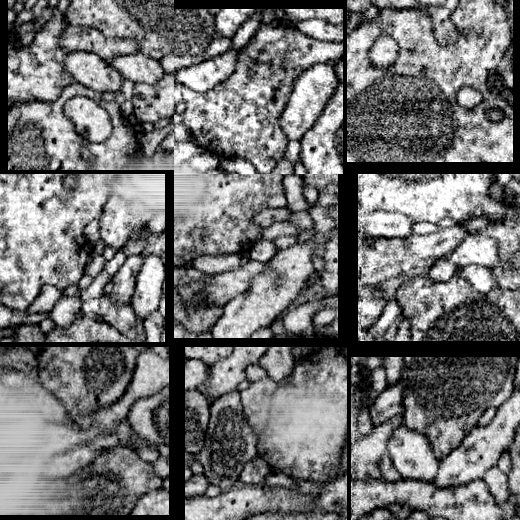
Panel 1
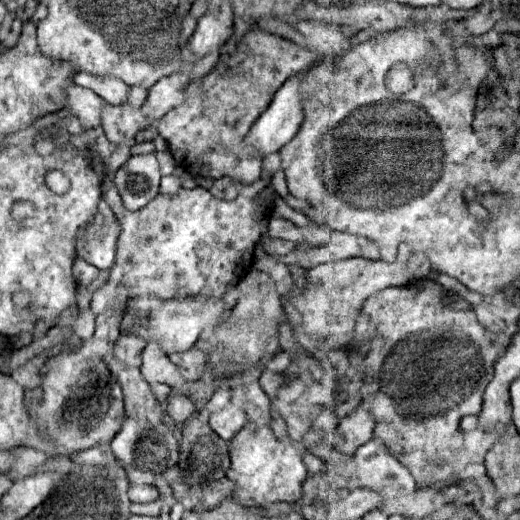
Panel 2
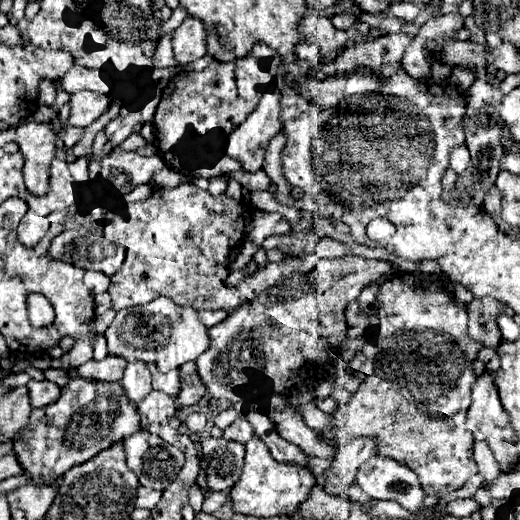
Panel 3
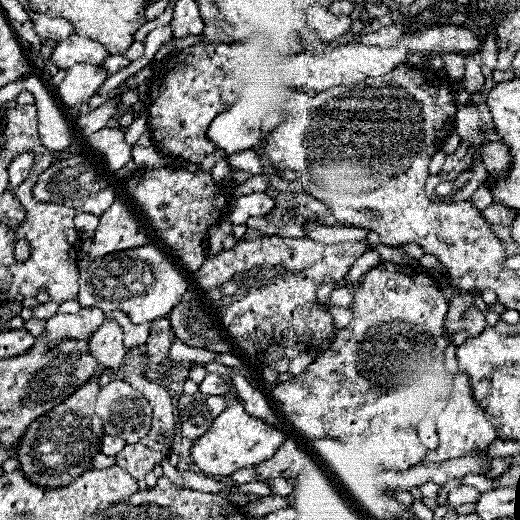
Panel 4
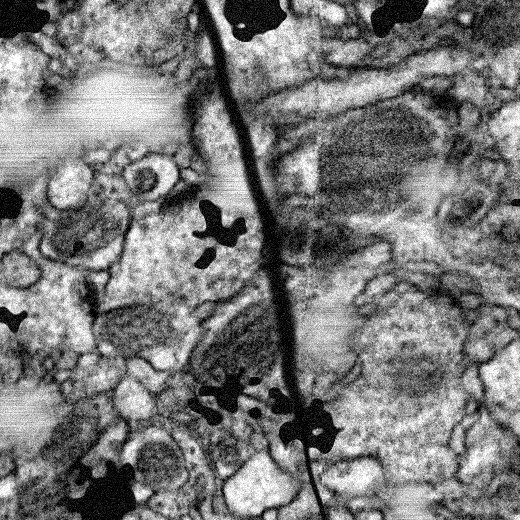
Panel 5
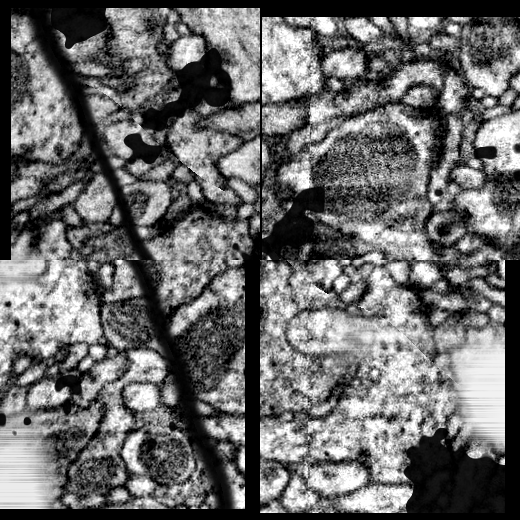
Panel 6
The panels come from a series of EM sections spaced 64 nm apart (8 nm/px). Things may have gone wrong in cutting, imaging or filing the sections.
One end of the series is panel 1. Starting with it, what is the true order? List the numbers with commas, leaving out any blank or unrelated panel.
1, 2, 3, 4, 5, 6

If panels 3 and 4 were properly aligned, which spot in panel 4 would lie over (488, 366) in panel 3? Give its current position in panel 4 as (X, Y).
(468, 357)

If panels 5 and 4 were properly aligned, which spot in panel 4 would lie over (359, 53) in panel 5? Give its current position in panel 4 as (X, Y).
(350, 30)

